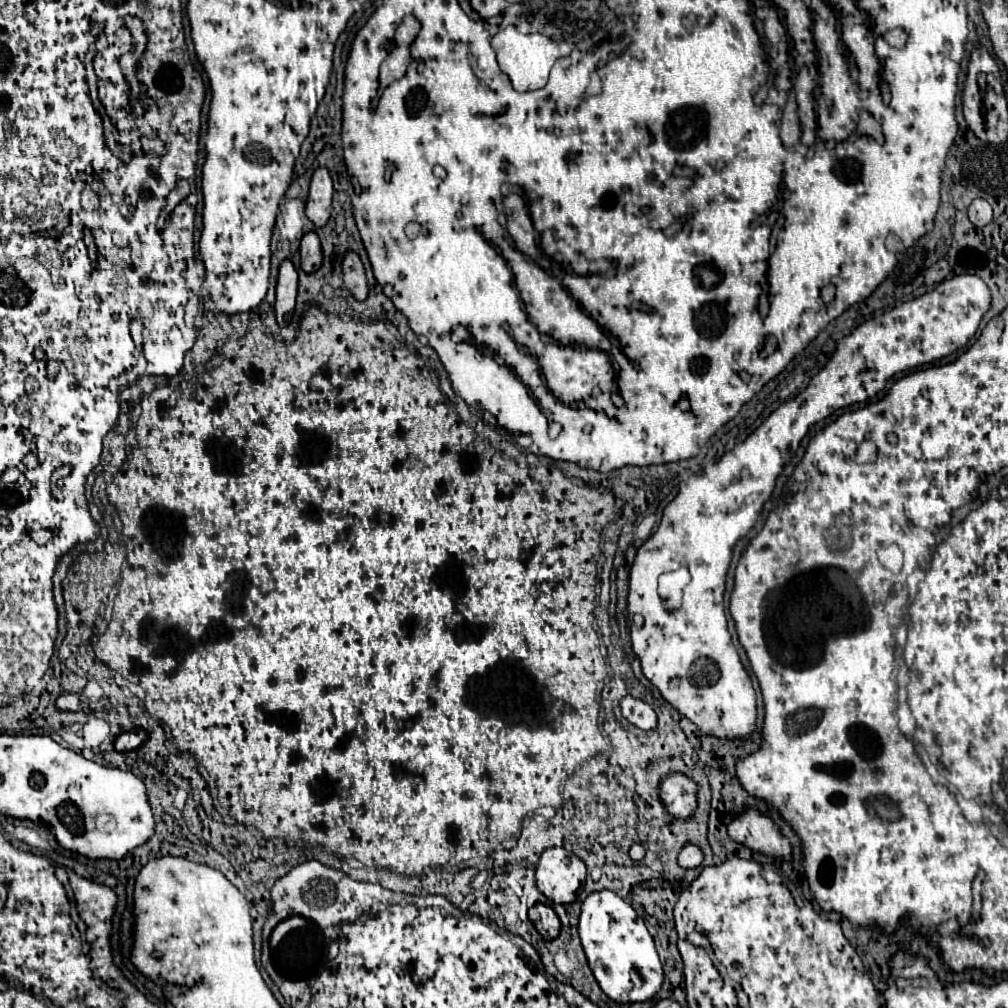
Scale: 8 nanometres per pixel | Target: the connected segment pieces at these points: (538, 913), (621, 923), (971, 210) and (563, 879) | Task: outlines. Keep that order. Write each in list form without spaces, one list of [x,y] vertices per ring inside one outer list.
[[[546,904],[532,906],[528,910],[528,918],[544,940],[554,940],[560,934],[560,920],[550,906],[546,906]]]
[[[592,892],[582,902],[578,934],[582,940],[584,954],[588,958],[588,966],[608,998],[622,1004],[646,1002],[660,990],[664,974],[654,948],[654,940],[644,920],[616,892]]]
[[[976,198],[968,206],[968,216],[970,216],[970,222],[976,228],[984,228],[984,226],[988,226],[992,222],[992,206],[984,198]]]
[[[548,848],[536,866],[536,886],[554,904],[572,904],[586,880],[584,862],[564,848]]]

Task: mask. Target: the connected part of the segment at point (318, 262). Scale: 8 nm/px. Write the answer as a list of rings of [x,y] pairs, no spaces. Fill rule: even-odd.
[[[316,232],[304,234],[300,244],[300,256],[302,256],[304,272],[316,272],[322,266],[322,248],[320,248],[320,240]]]

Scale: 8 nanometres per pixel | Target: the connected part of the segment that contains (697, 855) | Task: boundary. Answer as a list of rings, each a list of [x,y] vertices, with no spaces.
[[[688,844],[688,846],[682,848],[682,852],[680,852],[680,856],[678,856],[678,864],[680,864],[682,868],[696,868],[696,866],[702,864],[702,858],[704,858],[702,850],[700,850],[698,846]]]

